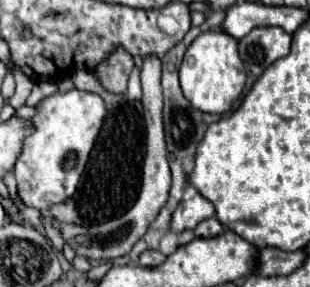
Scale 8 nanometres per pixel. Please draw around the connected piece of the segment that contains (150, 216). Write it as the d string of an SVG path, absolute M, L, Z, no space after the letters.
M151 55L145 59L141 69L141 85L143 85L143 111L145 111L145 125L147 125L147 153L143 161L143 185L137 197L137 203L121 217L111 219L107 223L83 227L75 223L59 223L53 219L53 225L59 229L63 241L75 251L75 255L93 259L93 261L111 261L117 257L127 255L133 245L145 235L151 221L159 215L161 207L167 201L169 187L171 187L171 173L165 155L165 135L163 135L163 93L161 93L161 61Z

